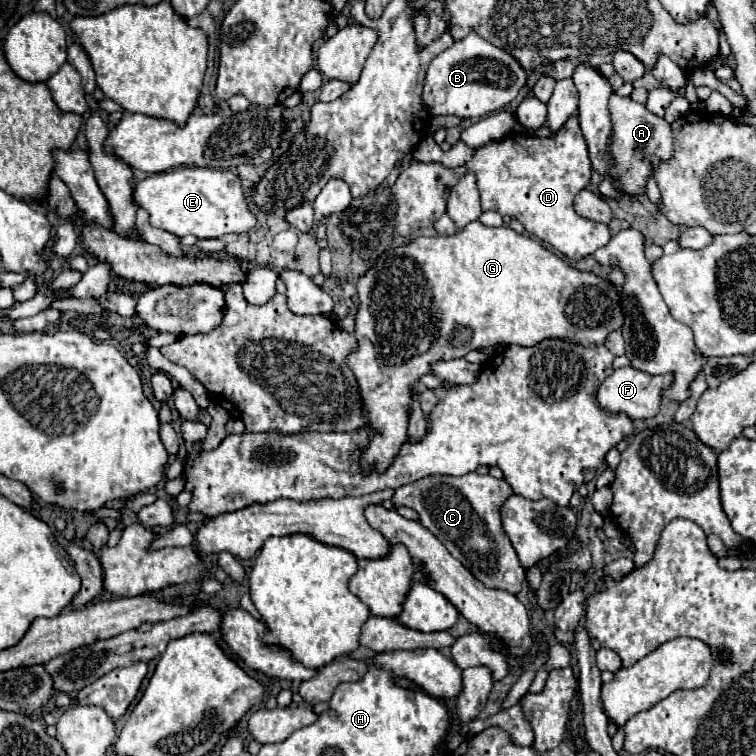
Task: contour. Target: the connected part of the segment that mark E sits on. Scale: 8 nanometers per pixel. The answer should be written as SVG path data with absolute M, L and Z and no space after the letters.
M178 168L178 170L168 170L162 174L152 174L146 180L142 180L136 188L134 188L134 202L142 208L148 210L150 214L150 224L154 228L166 230L178 238L192 234L198 240L206 240L206 238L222 238L226 234L242 234L248 232L252 228L256 228L256 216L254 212L248 208L248 196L246 196L246 188L242 186L240 178L228 170L214 170L214 168Z

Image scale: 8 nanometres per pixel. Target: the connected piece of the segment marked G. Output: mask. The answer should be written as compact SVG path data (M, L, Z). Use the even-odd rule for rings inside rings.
M474 220L468 226L464 226L462 230L458 230L452 236L418 236L414 238L410 244L404 244L400 248L394 248L394 252L384 252L376 264L372 268L368 268L368 272L364 272L364 276L360 276L360 280L356 282L358 288L358 296L360 296L360 308L356 312L356 330L354 336L356 340L366 338L372 342L372 346L376 348L356 348L354 352L350 352L346 356L346 364L352 368L358 388L360 388L360 396L362 396L362 410L364 410L364 418L366 418L366 426L370 430L370 438L368 444L362 448L362 452L358 454L358 466L362 470L364 476L368 474L380 474L386 472L392 466L392 460L396 460L396 456L400 454L402 444L408 440L408 420L410 420L410 410L412 410L412 402L414 402L414 386L416 382L426 376L432 374L432 364L438 360L452 360L452 358L462 358L466 356L470 350L480 350L486 346L496 346L496 344L518 344L518 346L534 346L544 338L562 338L562 340L570 340L570 342L578 342L582 346L600 346L604 342L604 338L608 336L608 332L618 330L622 326L622 312L620 312L620 302L618 302L618 292L612 284L608 284L604 278L598 278L594 274L588 272L580 272L572 266L568 266L562 258L558 258L554 252L550 252L548 248L544 248L538 240L516 234L514 230L500 226L500 228L488 228L482 222Z

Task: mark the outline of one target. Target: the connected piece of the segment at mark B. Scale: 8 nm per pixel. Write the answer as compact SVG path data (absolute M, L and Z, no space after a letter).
M470 32L430 62L424 86L424 104L432 116L454 114L460 118L484 118L510 104L524 84L526 70L510 52L488 44L482 36Z

